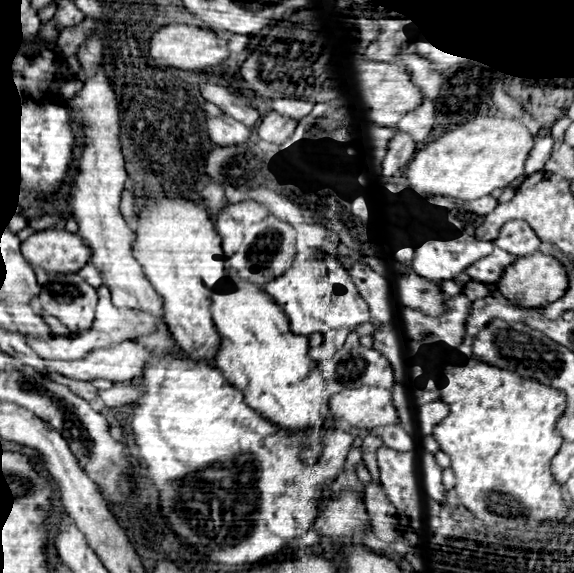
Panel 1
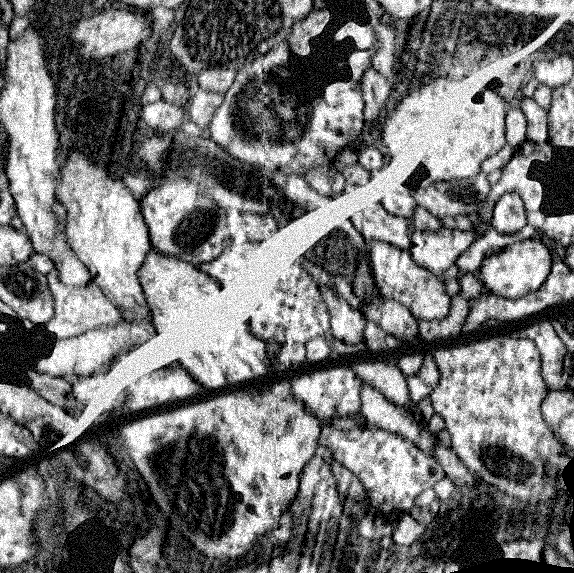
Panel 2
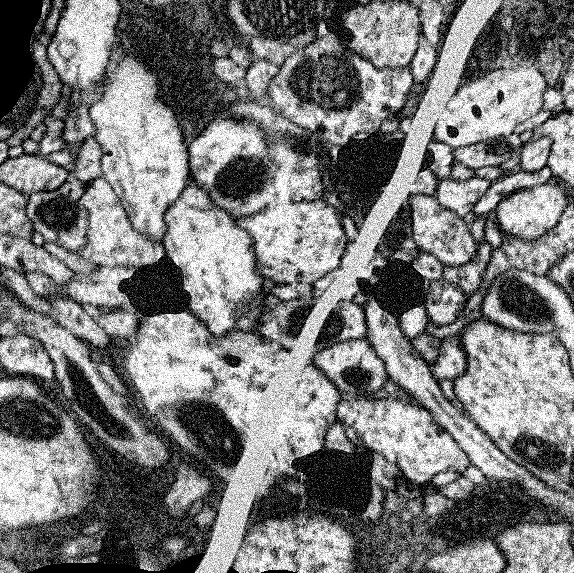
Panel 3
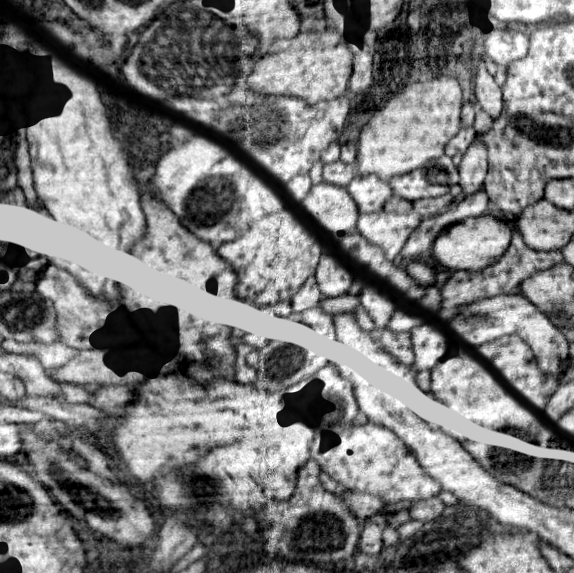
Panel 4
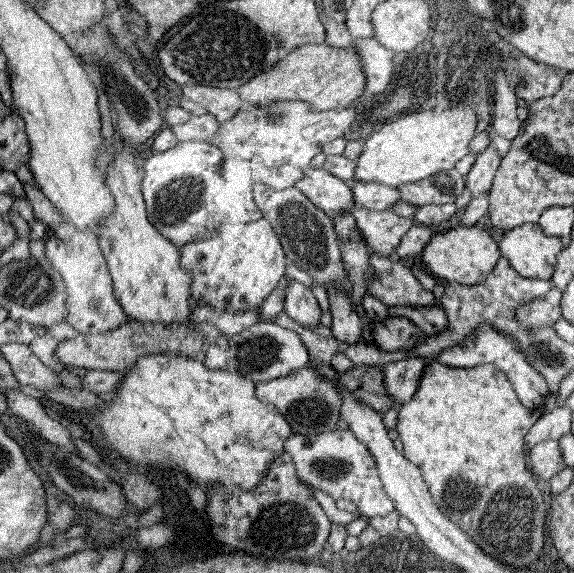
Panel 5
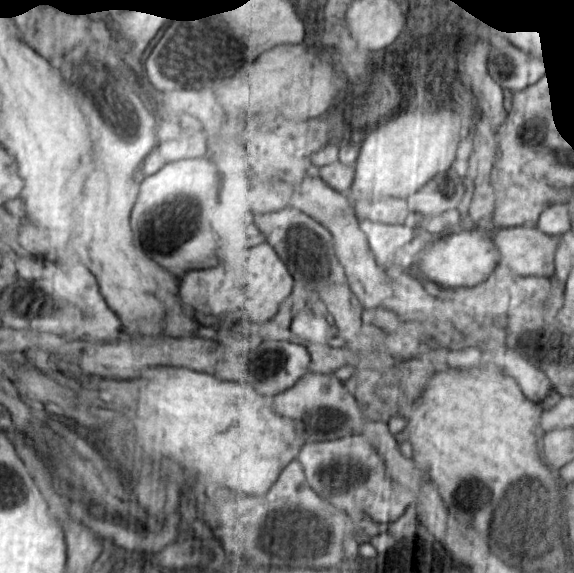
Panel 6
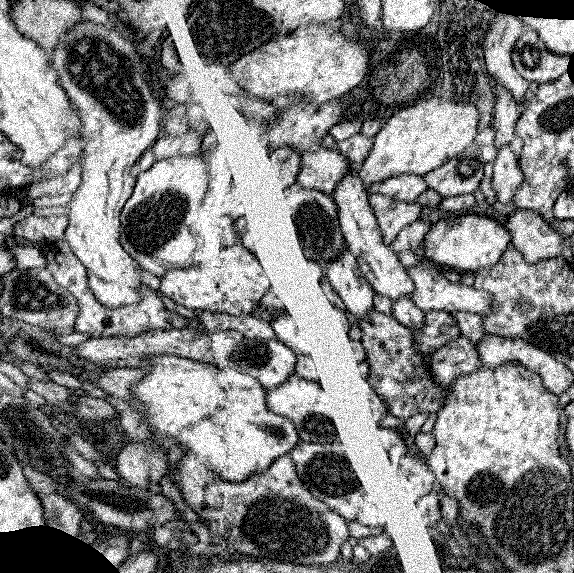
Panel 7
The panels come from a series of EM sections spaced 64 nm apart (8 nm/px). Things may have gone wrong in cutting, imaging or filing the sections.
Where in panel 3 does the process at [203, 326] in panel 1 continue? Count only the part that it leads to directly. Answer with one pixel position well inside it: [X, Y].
[145, 161]

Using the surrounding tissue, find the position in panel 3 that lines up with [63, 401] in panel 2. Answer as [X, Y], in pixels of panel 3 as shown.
[78, 327]

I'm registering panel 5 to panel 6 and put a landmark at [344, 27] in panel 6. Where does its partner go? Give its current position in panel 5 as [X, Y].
[367, 29]

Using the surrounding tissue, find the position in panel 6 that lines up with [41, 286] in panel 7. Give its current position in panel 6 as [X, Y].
[49, 295]

